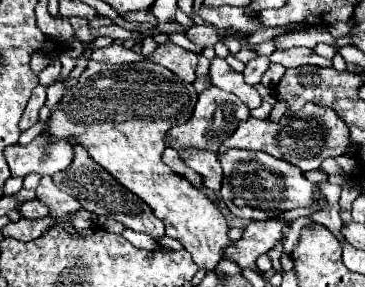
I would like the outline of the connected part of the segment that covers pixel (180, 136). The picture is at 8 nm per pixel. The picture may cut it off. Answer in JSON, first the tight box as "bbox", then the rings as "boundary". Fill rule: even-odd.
{"bbox":[166,86,250,152],"boundary":[[[210,86],[206,88],[200,96],[198,96],[198,104],[194,108],[194,114],[192,118],[182,124],[182,126],[174,126],[170,132],[168,132],[168,138],[166,142],[172,146],[172,148],[180,148],[180,146],[194,146],[194,148],[202,148],[202,150],[210,150],[210,152],[216,152],[218,146],[238,128],[240,122],[248,120],[250,118],[250,112],[248,112],[248,106],[238,98],[238,96],[232,96],[216,86]]]}

